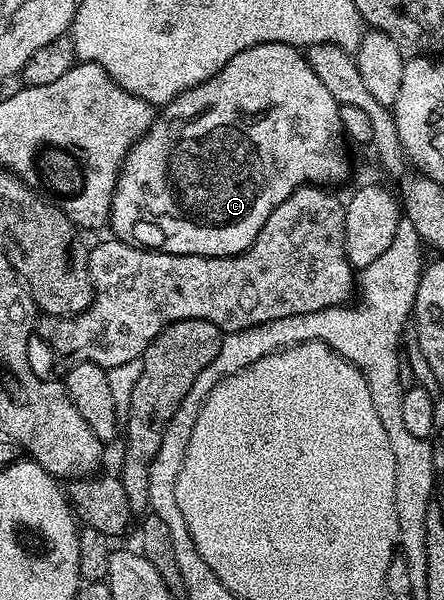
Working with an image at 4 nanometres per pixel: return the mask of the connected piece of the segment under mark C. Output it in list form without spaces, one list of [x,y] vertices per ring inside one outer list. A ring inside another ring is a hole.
[[[264,43],[256,47],[248,47],[240,51],[240,55],[232,55],[228,63],[216,75],[212,75],[202,85],[184,91],[167,105],[161,106],[155,116],[152,127],[132,148],[122,164],[122,170],[116,183],[116,191],[110,208],[109,228],[114,228],[113,236],[119,241],[126,241],[130,245],[137,245],[140,249],[156,249],[159,253],[175,253],[176,255],[200,255],[201,257],[235,257],[242,253],[256,239],[260,227],[296,191],[301,185],[317,185],[319,187],[335,187],[350,173],[350,161],[346,158],[347,142],[344,140],[339,103],[320,83],[316,71],[312,71],[309,60],[304,56],[301,48],[284,43]]]

